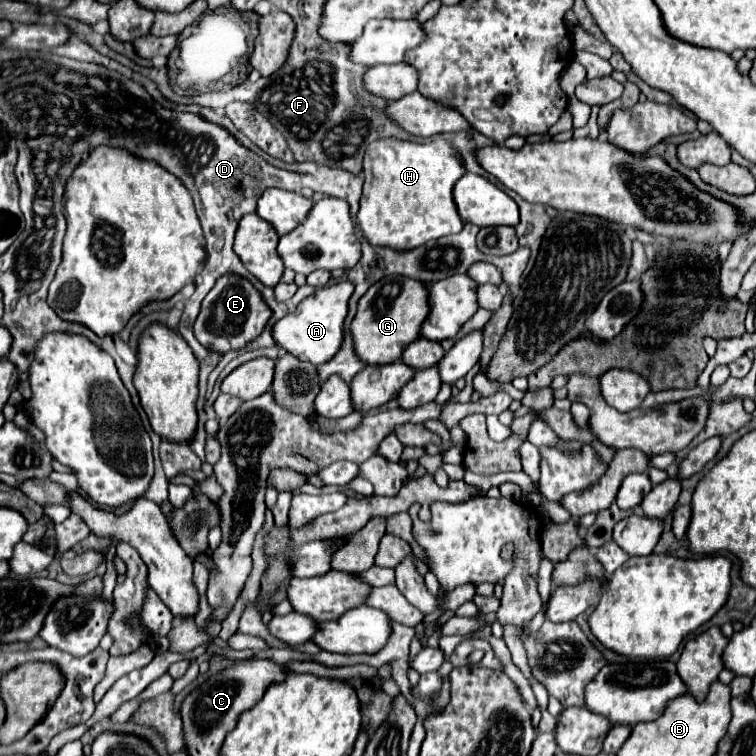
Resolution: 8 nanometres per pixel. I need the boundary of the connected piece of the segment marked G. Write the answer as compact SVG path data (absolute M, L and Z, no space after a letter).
M388 275L380 279L360 297L356 317L350 325L354 337L354 351L358 359L368 367L380 367L398 361L404 347L418 339L420 325L426 319L426 315L428 291L424 283L400 275Z

